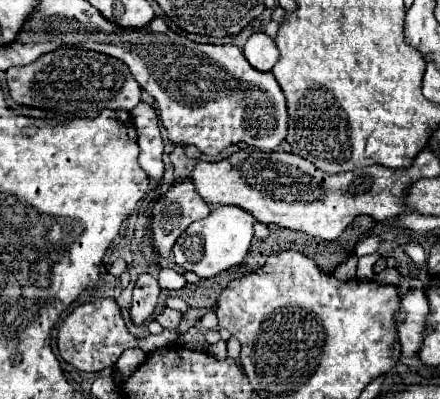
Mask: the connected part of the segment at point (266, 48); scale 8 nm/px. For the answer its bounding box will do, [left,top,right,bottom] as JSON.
[244,32,278,72]

